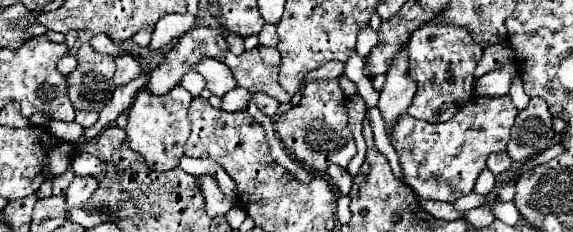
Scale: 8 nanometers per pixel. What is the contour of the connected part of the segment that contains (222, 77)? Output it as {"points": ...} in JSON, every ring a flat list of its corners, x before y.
{"points":[[202,59,194,71,198,71,204,79,206,79,206,87,212,91,212,95,216,97,224,97,224,93,228,93,230,89,236,87,234,77,230,75,230,69,226,65,222,65,222,61,216,59]]}

